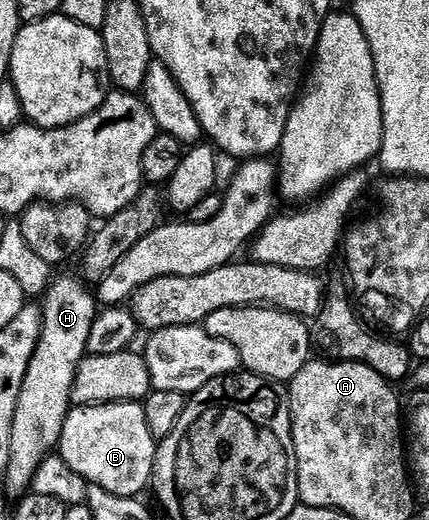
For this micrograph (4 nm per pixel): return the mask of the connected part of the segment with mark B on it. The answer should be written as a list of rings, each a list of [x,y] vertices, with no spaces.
[[[114,401],[108,405],[74,406],[65,419],[57,453],[88,485],[96,485],[118,497],[138,498],[139,492],[152,484],[156,448],[142,404]]]

